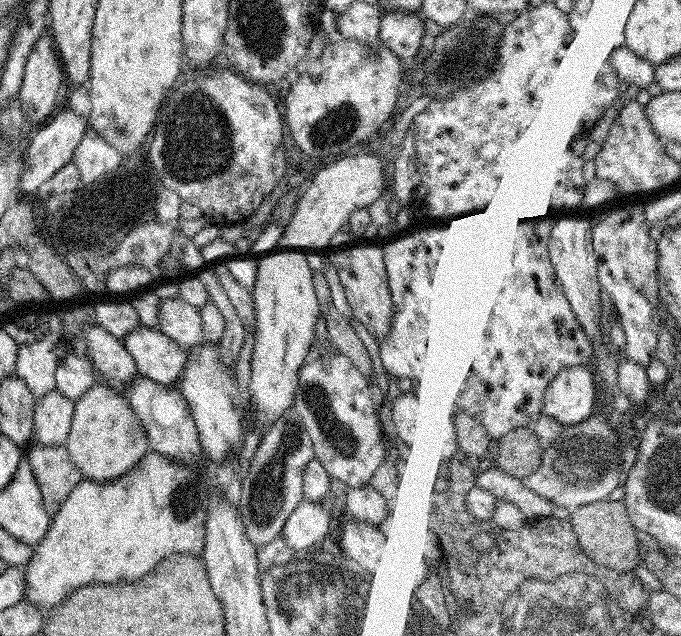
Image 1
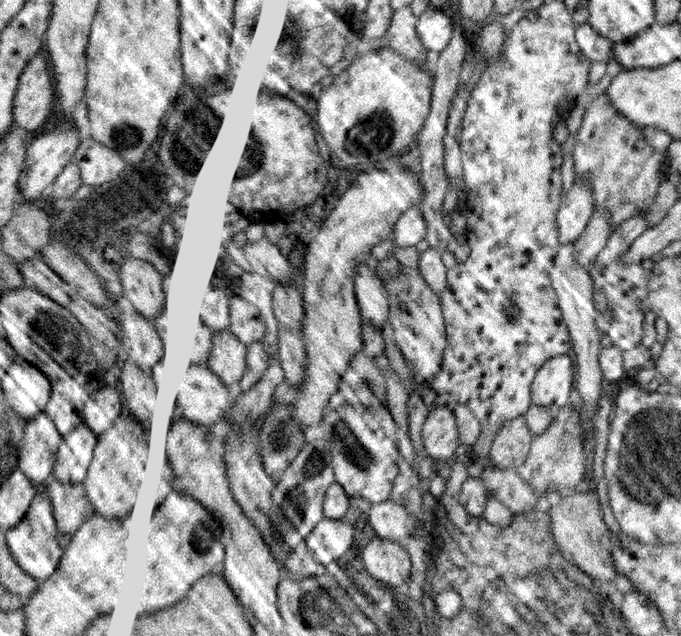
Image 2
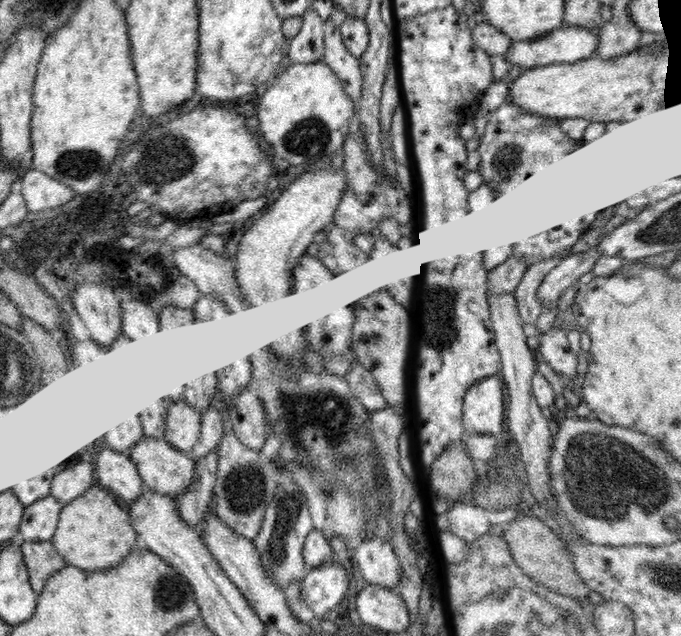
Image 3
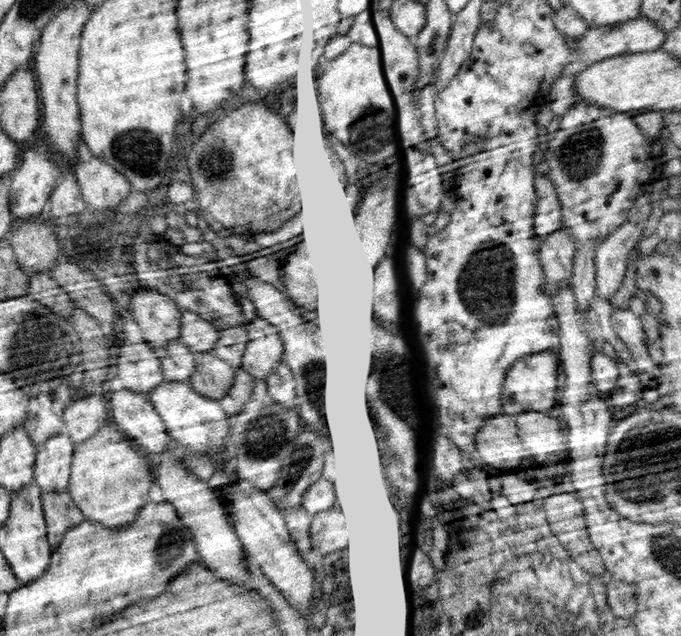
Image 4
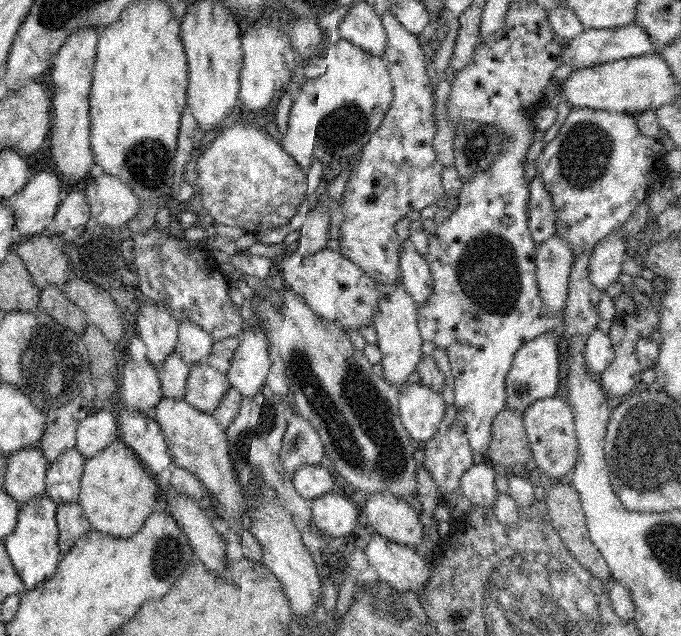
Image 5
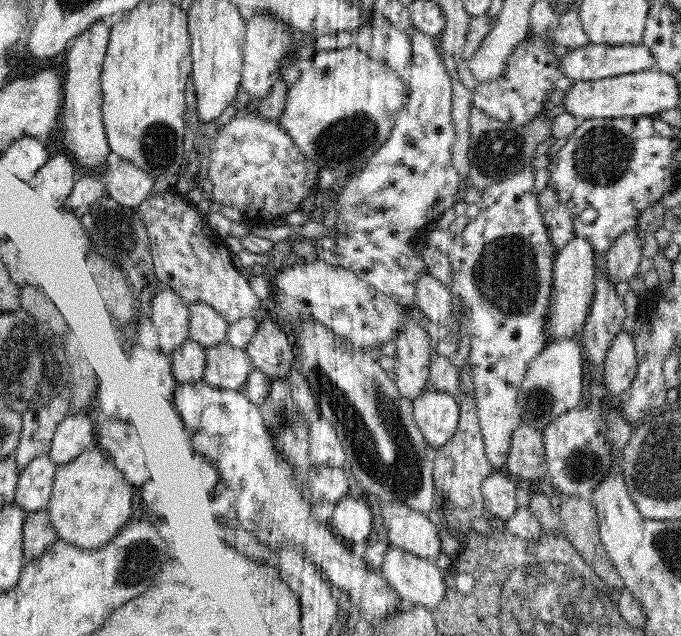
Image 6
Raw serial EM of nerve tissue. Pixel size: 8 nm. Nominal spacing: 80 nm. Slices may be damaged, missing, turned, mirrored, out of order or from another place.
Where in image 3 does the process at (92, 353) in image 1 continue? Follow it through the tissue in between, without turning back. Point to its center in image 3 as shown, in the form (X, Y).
(115, 471)

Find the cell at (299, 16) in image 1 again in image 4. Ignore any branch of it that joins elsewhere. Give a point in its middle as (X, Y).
(292, 18)

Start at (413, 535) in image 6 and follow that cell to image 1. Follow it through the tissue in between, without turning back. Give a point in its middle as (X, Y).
(367, 504)

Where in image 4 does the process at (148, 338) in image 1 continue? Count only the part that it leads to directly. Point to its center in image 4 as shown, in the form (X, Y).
(197, 421)

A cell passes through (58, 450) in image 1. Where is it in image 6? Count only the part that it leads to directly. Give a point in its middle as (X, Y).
(38, 535)

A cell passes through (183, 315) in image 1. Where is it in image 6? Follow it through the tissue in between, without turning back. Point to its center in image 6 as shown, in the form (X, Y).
(229, 365)

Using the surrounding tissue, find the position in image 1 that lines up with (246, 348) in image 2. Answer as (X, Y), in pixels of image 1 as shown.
(203, 318)

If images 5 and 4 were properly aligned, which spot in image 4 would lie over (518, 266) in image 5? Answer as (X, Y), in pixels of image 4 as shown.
(515, 273)

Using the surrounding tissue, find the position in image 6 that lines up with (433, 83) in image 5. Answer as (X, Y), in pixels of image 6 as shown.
(453, 87)

